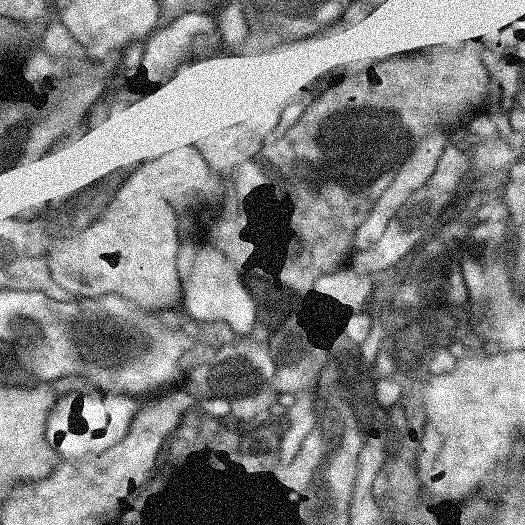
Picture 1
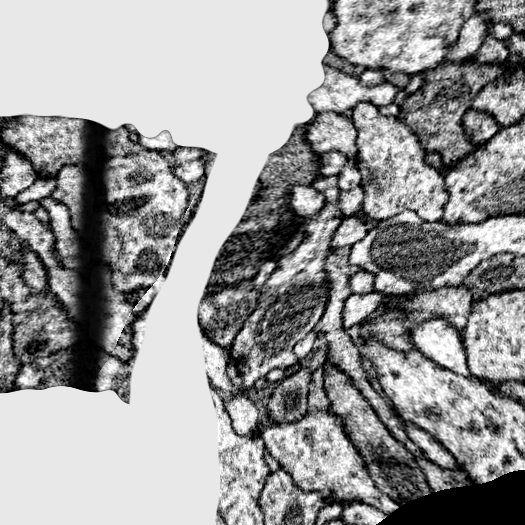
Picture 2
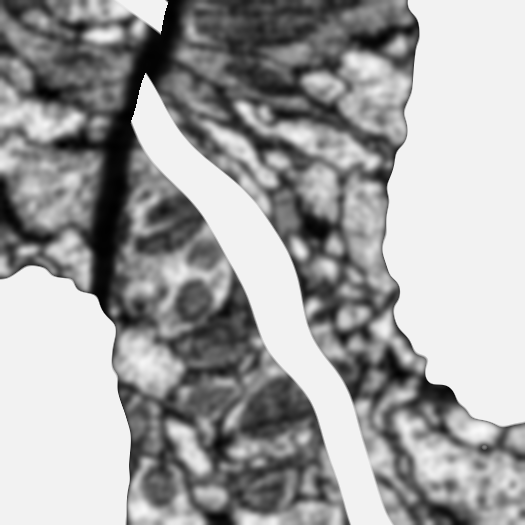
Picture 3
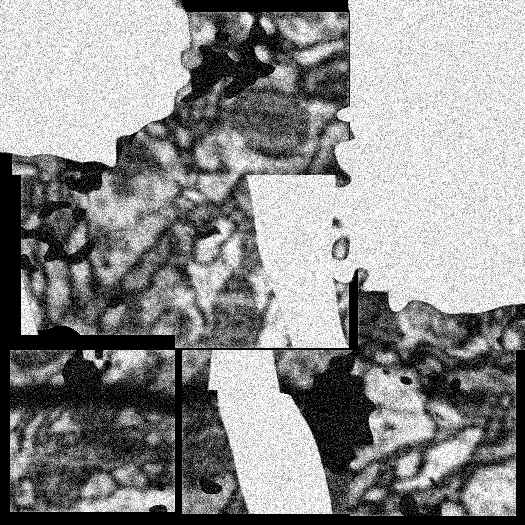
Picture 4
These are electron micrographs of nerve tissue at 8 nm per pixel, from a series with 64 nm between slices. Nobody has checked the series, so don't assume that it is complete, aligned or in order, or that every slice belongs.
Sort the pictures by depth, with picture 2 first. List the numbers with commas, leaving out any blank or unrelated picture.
2, 3, 1, 4

